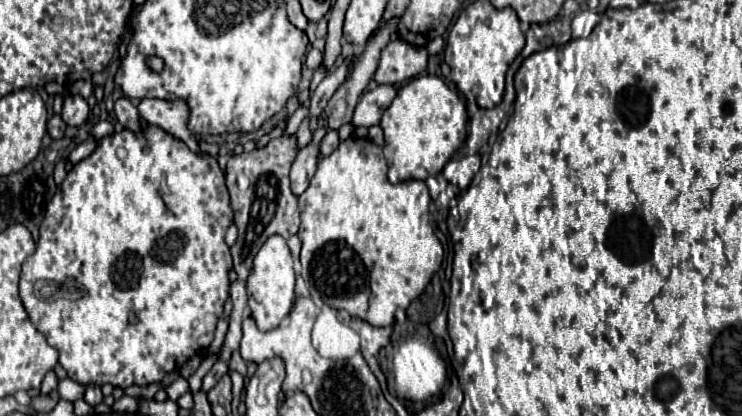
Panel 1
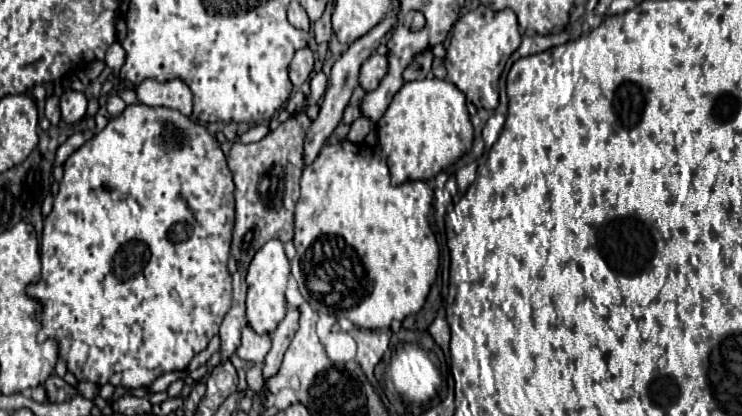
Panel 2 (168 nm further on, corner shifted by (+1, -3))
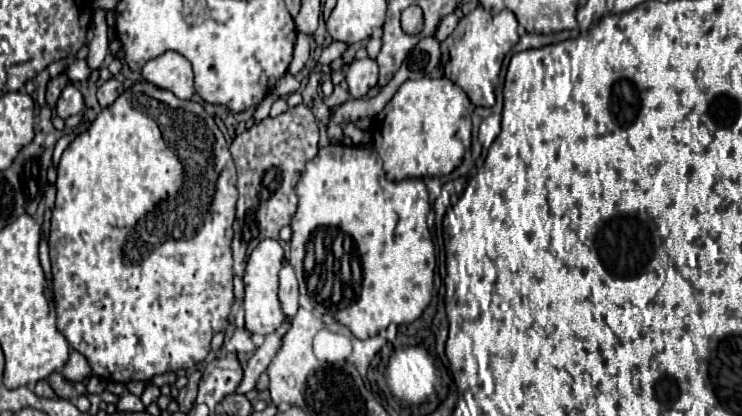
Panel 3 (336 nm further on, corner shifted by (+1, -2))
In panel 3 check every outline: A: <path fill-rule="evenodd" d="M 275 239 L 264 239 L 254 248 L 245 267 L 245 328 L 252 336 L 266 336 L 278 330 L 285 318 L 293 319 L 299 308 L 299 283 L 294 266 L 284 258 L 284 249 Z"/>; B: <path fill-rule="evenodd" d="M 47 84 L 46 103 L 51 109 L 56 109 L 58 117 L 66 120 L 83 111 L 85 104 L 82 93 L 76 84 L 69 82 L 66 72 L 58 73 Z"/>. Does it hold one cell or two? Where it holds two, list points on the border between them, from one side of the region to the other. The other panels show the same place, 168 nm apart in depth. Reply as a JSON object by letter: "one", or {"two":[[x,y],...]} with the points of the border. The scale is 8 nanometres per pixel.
{"A":{"two":[[284,259],[280,263],[278,272],[278,301],[281,304],[282,313],[285,317]]},"B":{"two":[[68,81],[61,90],[55,102],[55,107]]}}

